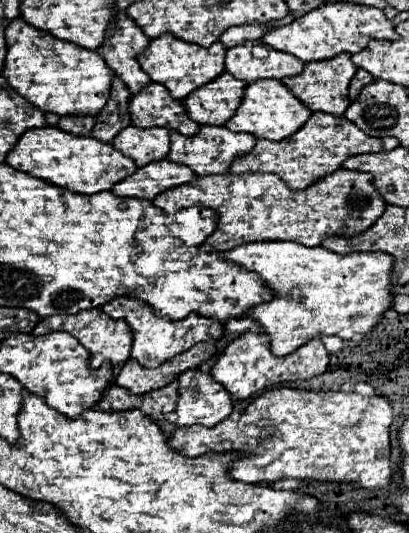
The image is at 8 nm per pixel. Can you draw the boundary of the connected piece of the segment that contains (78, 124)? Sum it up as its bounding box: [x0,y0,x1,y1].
[58,116,94,136]

